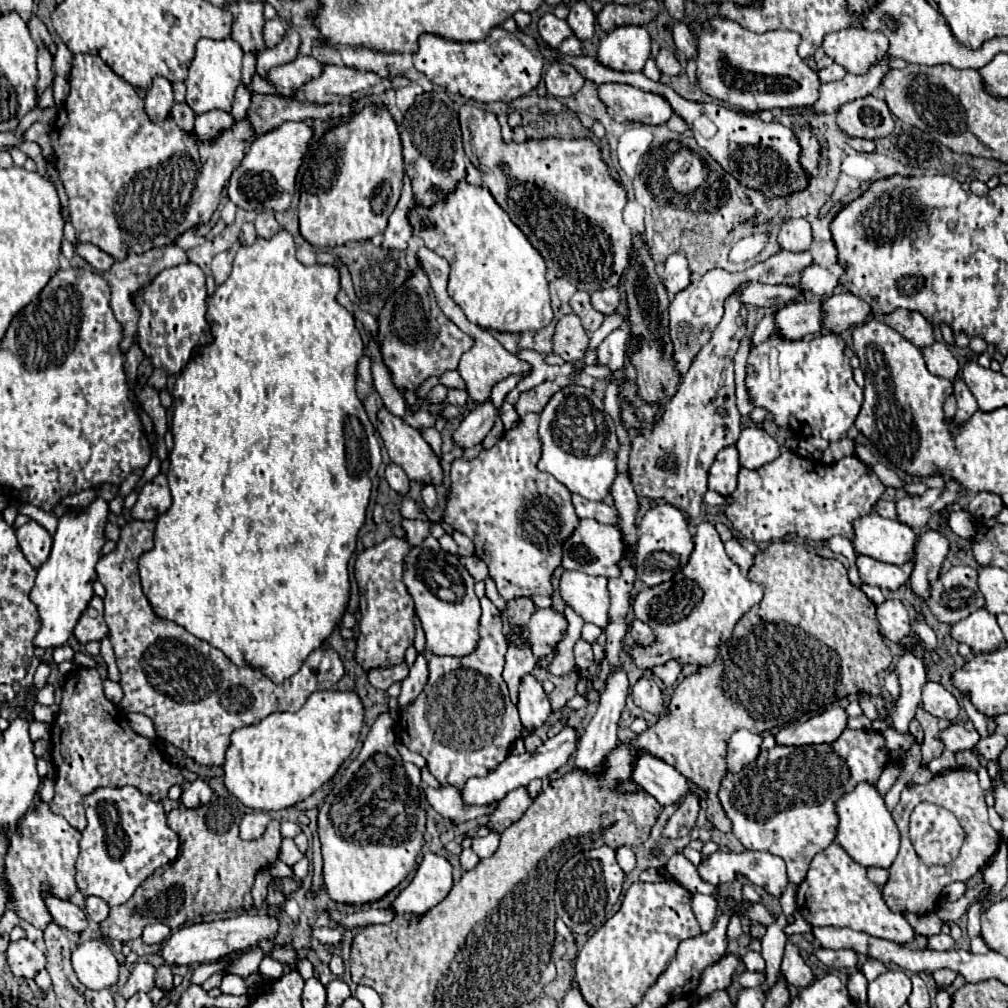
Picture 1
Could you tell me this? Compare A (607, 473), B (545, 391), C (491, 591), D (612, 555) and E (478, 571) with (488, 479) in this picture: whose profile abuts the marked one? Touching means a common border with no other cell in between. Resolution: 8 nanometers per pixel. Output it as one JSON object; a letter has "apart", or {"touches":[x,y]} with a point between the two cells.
{"A":{"touches":[539,458]},"B":{"touches":[529,412]},"C":{"touches":[497,588]},"D":{"touches":[566,539]},"E":{"touches":[484,563]}}

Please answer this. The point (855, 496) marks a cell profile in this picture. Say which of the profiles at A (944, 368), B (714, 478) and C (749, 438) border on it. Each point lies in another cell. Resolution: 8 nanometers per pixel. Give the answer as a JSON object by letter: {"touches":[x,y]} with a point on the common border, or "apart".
{"A":"apart","B":{"touches":[736,482]},"C":{"touches":[763,465]}}

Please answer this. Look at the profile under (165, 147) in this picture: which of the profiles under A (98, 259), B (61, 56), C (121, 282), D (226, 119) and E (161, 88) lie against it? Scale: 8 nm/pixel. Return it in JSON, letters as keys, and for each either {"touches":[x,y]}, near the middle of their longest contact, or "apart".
{"A":{"touches":[99,249]},"B":{"touches":[71,68]},"C":{"touches":[144,251]},"D":{"touches":[214,137]},"E":{"touches":[149,116]}}

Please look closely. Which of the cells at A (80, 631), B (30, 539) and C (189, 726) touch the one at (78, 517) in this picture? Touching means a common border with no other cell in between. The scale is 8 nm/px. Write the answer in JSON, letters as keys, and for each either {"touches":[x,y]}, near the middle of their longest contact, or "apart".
{"A":{"touches":[82,613]},"B":{"touches":[49,553]},"C":{"touches":[95,568]}}

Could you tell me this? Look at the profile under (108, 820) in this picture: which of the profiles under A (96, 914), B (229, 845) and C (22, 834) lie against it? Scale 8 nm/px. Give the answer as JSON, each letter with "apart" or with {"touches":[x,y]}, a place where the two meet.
{"A":{"touches":[101,899]},"B":{"touches":[157,868]},"C":{"touches":[75,862]}}

